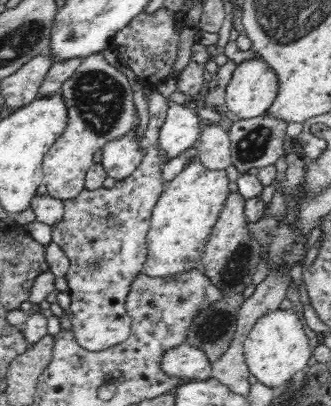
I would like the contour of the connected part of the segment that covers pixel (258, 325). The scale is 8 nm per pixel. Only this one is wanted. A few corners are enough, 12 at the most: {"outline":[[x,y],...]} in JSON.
{"outline":[[295,310],[264,314],[244,342],[250,373],[277,388],[307,369]]}

